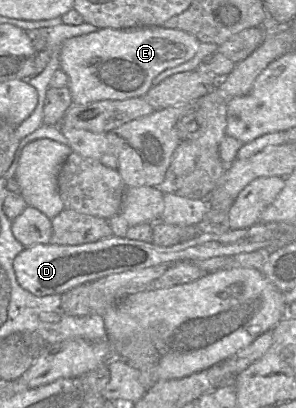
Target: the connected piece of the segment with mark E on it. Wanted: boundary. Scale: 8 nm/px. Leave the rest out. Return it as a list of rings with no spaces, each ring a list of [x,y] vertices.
[[[163,26],[100,28],[97,32],[66,39],[60,51],[60,68],[68,76],[73,105],[143,98],[158,74],[191,60],[200,44],[189,32]]]

